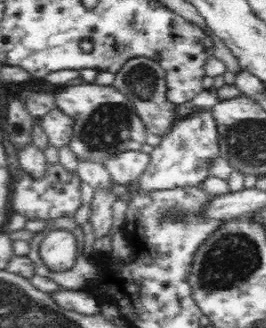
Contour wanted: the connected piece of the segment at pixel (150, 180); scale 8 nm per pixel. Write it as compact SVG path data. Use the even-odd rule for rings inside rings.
M211 112L193 113L171 125L171 129L164 133L160 143L154 146L149 155L149 165L140 175L141 186L150 187L182 187L182 185L196 185L210 176L209 168L213 160L219 157L218 124Z

